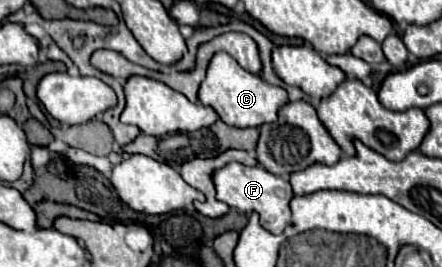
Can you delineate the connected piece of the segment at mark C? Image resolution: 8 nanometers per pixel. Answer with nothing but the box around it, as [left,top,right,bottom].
[199,53,289,127]

